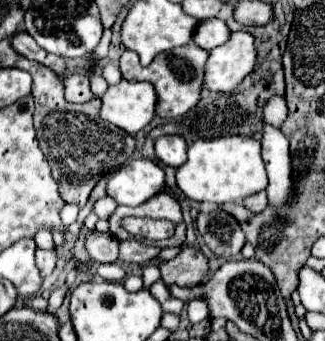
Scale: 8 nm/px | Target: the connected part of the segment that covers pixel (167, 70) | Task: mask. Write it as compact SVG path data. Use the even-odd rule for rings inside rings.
M189 41L183 47L175 47L171 51L165 51L153 59L151 65L143 67L139 63L139 55L135 51L123 51L119 65L121 75L129 81L149 81L157 91L157 107L155 113L163 119L173 119L179 115L185 115L191 107L197 105L201 85L203 85L203 65L207 61L209 53L199 49L193 41Z

